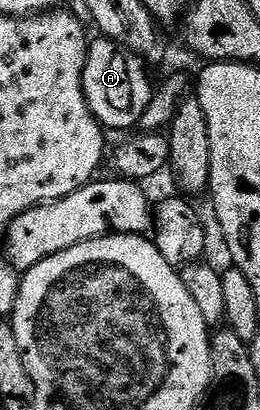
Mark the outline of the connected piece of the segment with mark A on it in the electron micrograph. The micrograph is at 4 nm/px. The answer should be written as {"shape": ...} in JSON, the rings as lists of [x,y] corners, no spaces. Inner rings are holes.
{"shape":[[[99,40],[89,44],[84,68],[84,94],[90,111],[108,131],[139,126],[154,92],[154,84],[148,78],[149,66],[144,57],[125,51],[115,40]]]}

